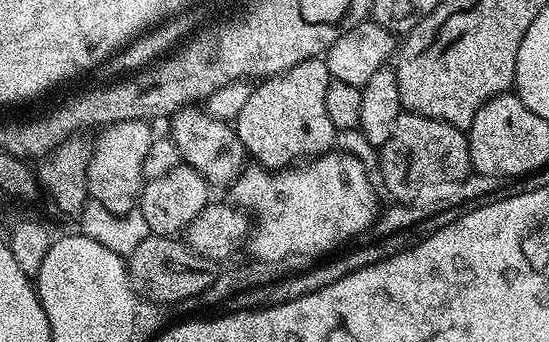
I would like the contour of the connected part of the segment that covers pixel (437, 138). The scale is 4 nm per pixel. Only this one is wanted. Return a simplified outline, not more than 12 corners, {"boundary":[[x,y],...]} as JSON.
{"boundary":[[402,111],[379,149],[397,202],[471,172],[469,137]]}

